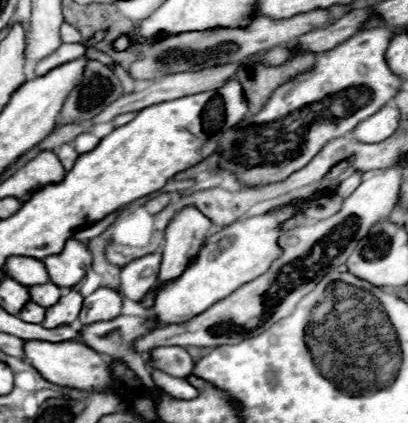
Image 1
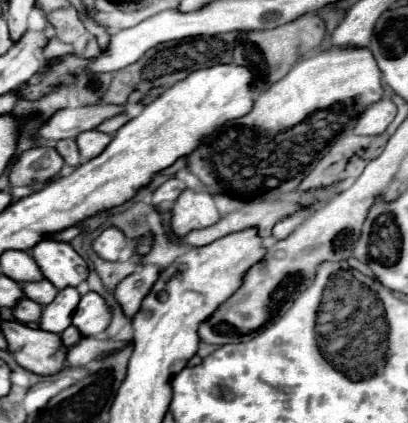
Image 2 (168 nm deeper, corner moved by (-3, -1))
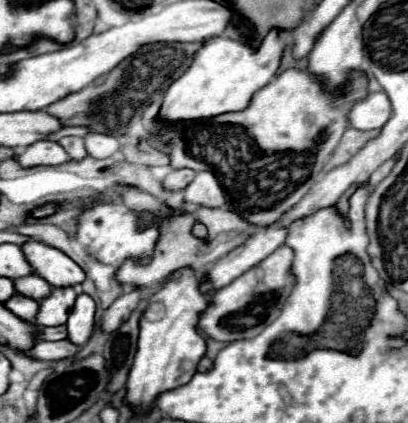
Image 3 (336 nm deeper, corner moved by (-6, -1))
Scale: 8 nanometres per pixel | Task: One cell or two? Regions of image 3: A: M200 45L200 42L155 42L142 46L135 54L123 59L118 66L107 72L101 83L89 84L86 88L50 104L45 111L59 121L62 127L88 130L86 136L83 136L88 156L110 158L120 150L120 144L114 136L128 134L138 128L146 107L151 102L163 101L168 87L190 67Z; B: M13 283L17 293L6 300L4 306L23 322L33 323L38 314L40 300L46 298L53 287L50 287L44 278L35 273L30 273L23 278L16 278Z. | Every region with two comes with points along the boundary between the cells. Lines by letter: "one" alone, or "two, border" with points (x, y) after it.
A: two, border (88, 132), (109, 133), (113, 136)
B: two, border (17, 293), (31, 297), (39, 302)

